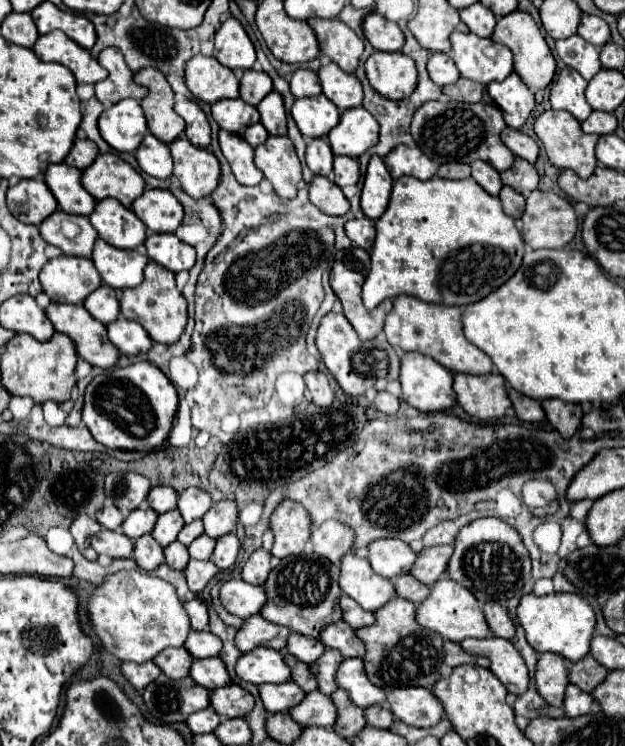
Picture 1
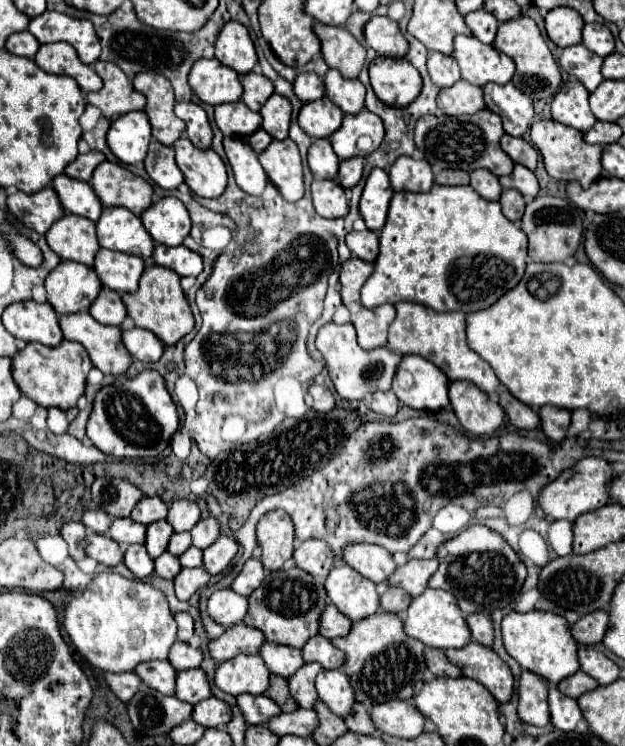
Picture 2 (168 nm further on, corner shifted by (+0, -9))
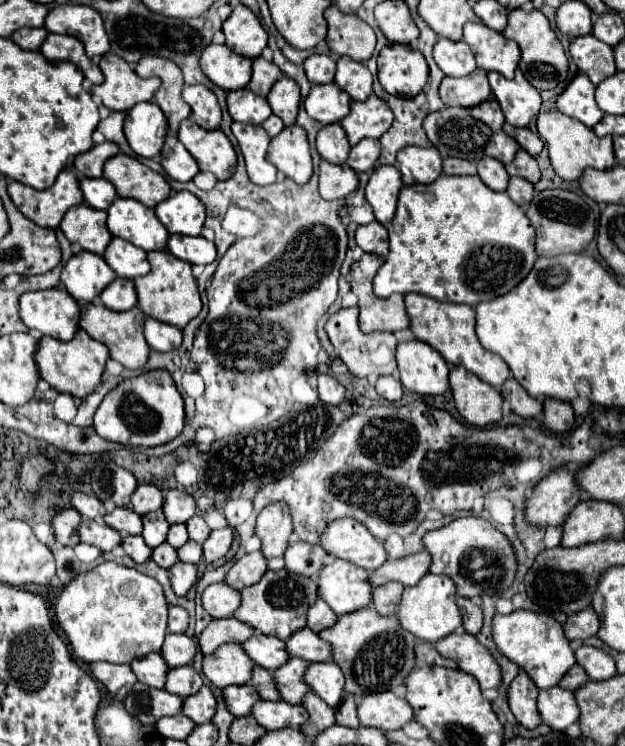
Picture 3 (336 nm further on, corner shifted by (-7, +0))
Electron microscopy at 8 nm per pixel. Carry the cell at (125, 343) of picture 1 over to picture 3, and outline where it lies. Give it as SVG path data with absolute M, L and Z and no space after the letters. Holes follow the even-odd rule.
M147 318L147 322L145 322L145 340L153 350L167 352L167 350L175 350L183 342L183 332L175 326L165 324L165 322Z

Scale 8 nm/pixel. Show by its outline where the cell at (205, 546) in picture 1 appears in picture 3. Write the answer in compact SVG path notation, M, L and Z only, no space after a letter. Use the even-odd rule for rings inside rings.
M189 540L189 542L183 544L183 548L177 550L177 554L179 554L179 560L181 560L181 562L197 564L197 562L201 560L201 556L203 556L203 550L201 550L201 544L199 544L199 542Z

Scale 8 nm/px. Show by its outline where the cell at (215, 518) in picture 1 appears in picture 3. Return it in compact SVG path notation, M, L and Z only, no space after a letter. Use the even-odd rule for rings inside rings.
M193 516L193 518L189 518L189 520L185 522L185 526L187 526L187 532L189 532L189 538L195 540L195 542L205 542L207 534L211 532L209 526L207 526L207 522L203 520L203 516Z

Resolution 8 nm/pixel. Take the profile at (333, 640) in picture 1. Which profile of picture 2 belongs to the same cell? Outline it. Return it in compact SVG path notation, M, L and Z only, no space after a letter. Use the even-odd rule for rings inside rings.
M314 635L302 647L306 663L320 663L324 669L340 669L344 665L344 651L332 647L332 641L324 635Z

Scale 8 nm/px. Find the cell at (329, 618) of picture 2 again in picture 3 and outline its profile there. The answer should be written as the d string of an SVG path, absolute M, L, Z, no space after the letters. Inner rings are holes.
M317 598L315 606L311 606L311 610L307 610L307 628L311 628L313 632L325 630L335 620L337 620L337 616L333 614L333 610L329 610L327 604L323 604L321 598Z

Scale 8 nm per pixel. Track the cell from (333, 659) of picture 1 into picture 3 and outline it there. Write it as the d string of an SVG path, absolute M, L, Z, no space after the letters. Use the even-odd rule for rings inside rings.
M289 658L283 666L279 666L279 670L275 670L275 686L279 686L281 700L301 704L305 692L309 692L309 688L303 684L303 674L307 666L309 662L301 658Z

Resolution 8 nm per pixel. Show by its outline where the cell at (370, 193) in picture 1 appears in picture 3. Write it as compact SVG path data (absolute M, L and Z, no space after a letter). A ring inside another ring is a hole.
M395 166L375 168L365 188L365 196L373 208L377 222L389 224L393 220L395 208L397 208L397 196L401 188L403 188L401 172Z

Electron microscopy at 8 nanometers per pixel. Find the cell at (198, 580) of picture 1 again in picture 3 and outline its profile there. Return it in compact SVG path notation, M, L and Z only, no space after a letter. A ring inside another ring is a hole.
M175 562L175 566L169 568L169 578L171 578L173 592L177 596L185 596L187 590L197 582L197 566L185 564L185 562Z

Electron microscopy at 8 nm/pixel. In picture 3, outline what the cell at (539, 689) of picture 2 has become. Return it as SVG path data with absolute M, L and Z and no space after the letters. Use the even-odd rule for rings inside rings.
M517 674L517 678L509 686L509 708L515 716L515 720L527 728L533 730L541 724L539 712L535 708L535 698L537 698L537 686L531 682L527 674Z

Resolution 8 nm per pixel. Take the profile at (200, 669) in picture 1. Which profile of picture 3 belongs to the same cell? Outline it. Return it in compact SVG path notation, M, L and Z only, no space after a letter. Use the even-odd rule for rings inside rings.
M191 666L169 668L169 672L167 672L165 690L171 694L179 694L181 698L187 698L187 696L195 694L195 690L199 690L201 686L203 686L203 680Z

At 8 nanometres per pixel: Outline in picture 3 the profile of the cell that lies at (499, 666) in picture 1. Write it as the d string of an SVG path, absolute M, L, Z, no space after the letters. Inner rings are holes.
M455 630L443 640L435 642L435 648L445 658L451 658L459 670L477 678L481 690L497 688L501 684L501 670L487 648L483 648L475 636L465 630Z

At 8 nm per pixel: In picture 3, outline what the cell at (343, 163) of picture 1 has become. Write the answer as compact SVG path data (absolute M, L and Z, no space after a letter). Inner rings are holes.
M363 138L363 142L355 144L349 152L349 160L347 164L355 170L355 172L367 172L375 166L375 162L381 156L381 148L373 138Z

